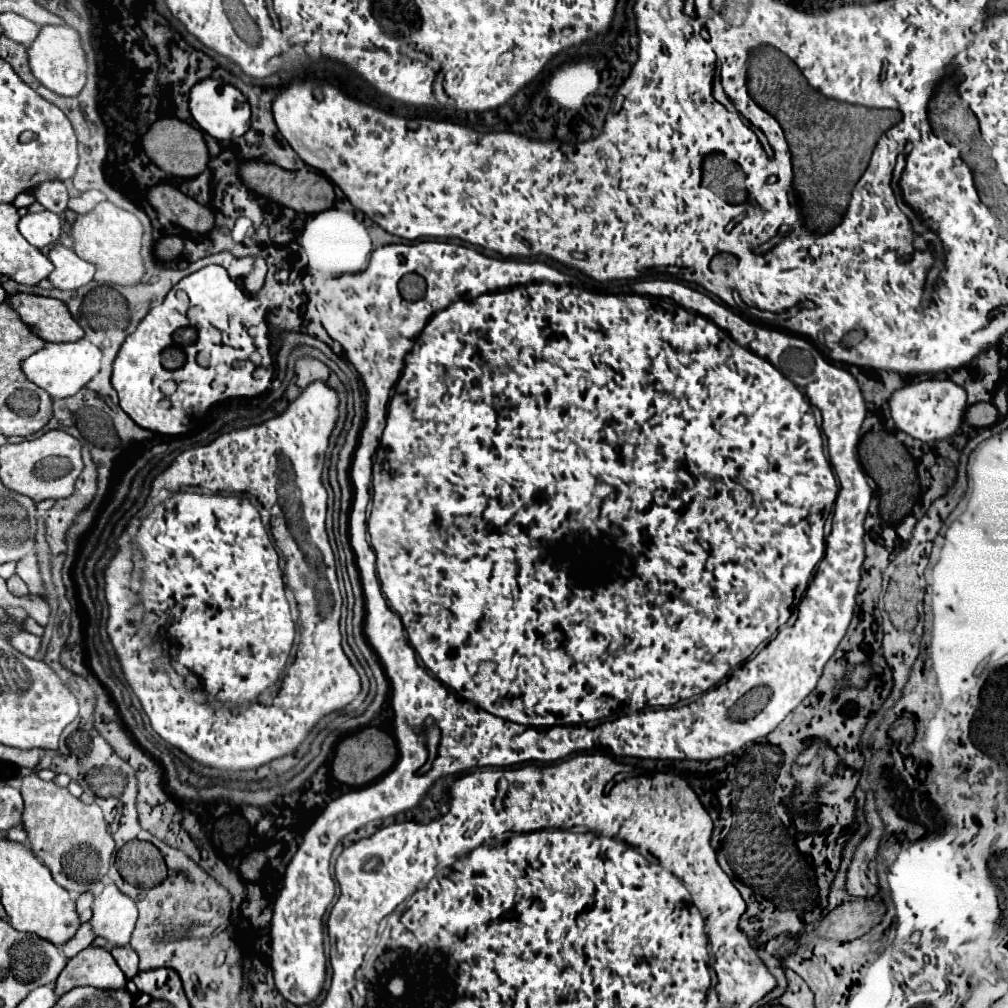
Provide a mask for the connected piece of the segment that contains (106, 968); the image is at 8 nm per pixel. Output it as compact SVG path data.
M88 946L68 960L66 968L58 976L55 994L61 997L77 986L94 986L94 988L122 988L126 986L126 976L118 968L110 950L102 946Z

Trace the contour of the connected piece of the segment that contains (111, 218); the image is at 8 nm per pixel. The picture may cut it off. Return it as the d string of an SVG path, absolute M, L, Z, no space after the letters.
M100 202L96 210L90 214L78 216L72 224L72 238L74 238L74 252L84 258L86 262L94 264L96 280L120 286L136 286L140 284L146 268L140 254L142 248L144 226L142 222L128 210L118 208L112 202Z

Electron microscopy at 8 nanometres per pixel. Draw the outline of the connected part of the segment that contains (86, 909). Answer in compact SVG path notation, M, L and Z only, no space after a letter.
M90 892L82 894L82 896L76 900L76 910L78 910L82 922L88 922L90 916L92 916L92 900L94 900L94 896L92 896Z

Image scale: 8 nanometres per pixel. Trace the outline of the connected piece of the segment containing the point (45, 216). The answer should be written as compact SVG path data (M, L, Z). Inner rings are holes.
M40 212L40 214L26 214L22 216L18 228L20 234L36 248L46 248L52 242L56 242L60 238L62 232L62 222L64 218L54 214L54 212Z

